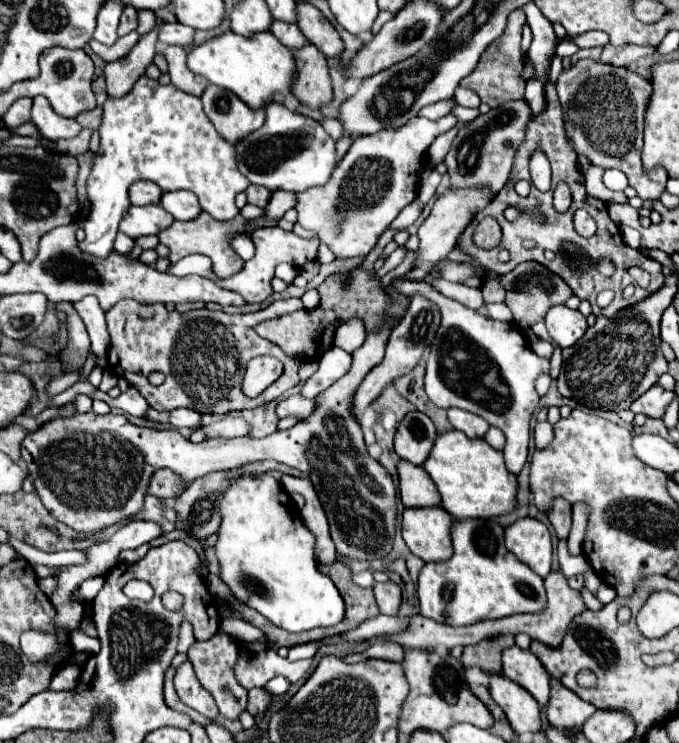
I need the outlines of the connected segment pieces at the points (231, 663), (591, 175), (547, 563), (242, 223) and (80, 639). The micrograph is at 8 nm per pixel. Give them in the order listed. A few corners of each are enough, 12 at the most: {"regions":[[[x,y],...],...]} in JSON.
{"regions":[[[225,632],[187,654],[219,712],[239,720],[247,690],[235,680],[239,642]],[[593,166],[587,172],[587,194],[611,202],[627,202],[623,192],[607,190],[603,170]],[[535,518],[505,528],[505,546],[535,574],[551,572],[551,534]],[[207,212],[173,222],[159,234],[169,262],[205,254],[215,276],[243,268],[233,250],[249,222],[237,214],[215,222]],[[71,632],[71,644],[77,652],[99,652],[99,638]]]}

